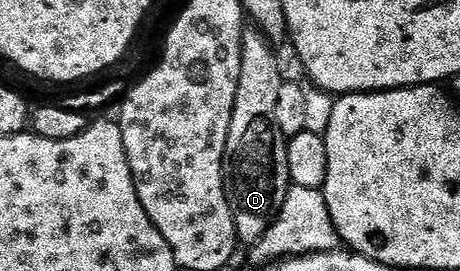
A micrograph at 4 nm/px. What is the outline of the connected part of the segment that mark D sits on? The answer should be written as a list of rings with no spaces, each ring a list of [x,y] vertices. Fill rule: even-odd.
[[[255,29],[245,30],[242,37],[242,69],[238,73],[238,93],[234,93],[234,113],[230,117],[230,133],[226,137],[226,149],[224,150],[224,192],[226,193],[226,201],[230,205],[230,213],[234,217],[234,229],[236,230],[237,240],[241,244],[248,243],[247,245],[254,245],[270,229],[270,225],[276,220],[278,213],[282,209],[282,205],[286,201],[288,188],[292,186],[290,165],[286,161],[288,140],[284,138],[283,133],[278,129],[276,118],[274,117],[274,109],[278,105],[278,93],[286,82],[286,75],[280,72],[280,63],[276,60],[272,51],[274,51],[273,46],[267,39],[260,36],[259,31]]]

